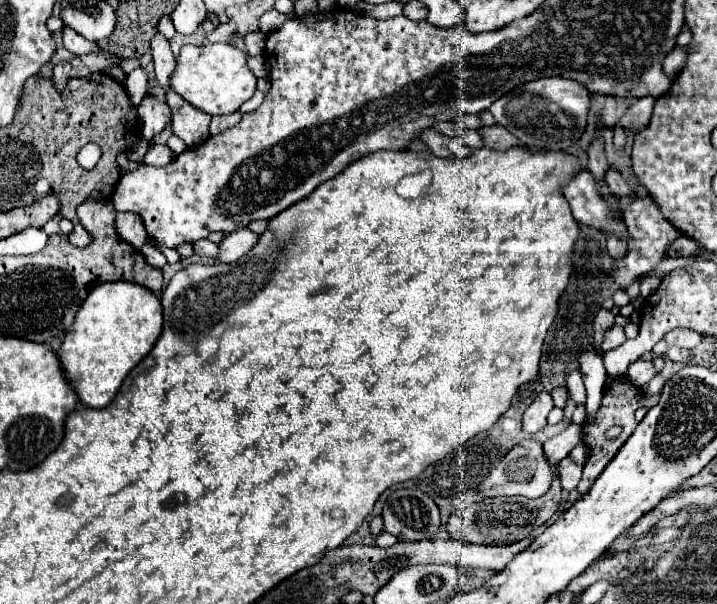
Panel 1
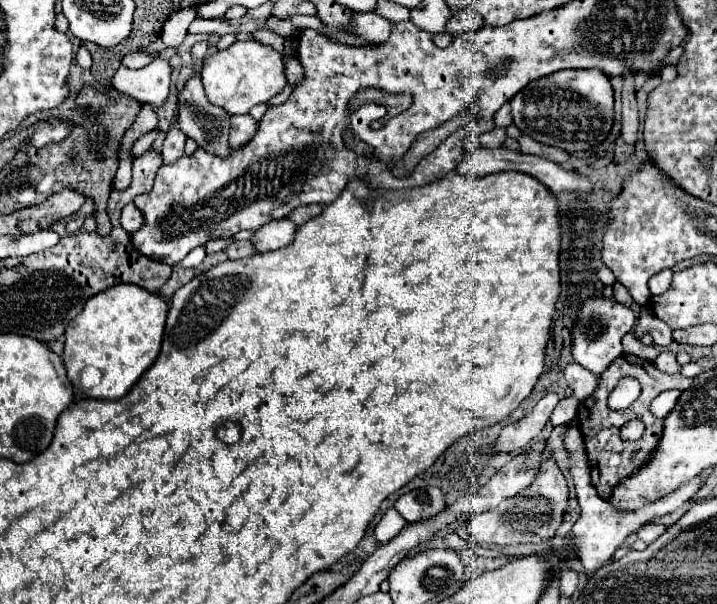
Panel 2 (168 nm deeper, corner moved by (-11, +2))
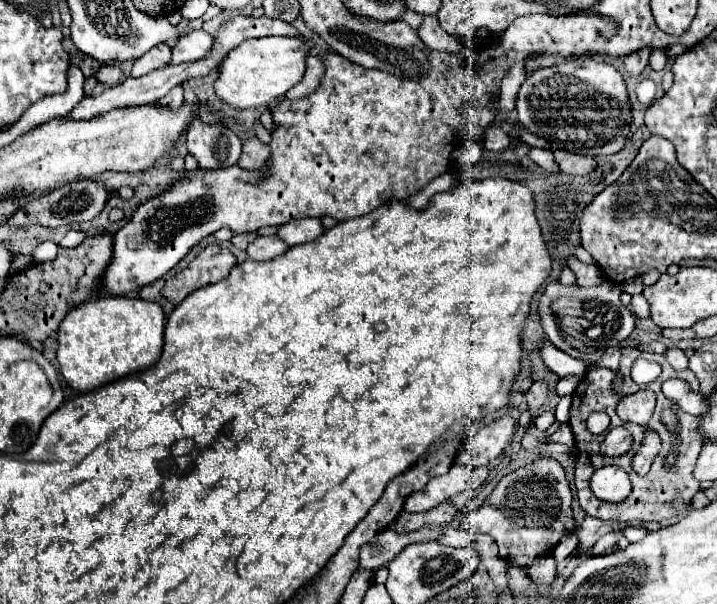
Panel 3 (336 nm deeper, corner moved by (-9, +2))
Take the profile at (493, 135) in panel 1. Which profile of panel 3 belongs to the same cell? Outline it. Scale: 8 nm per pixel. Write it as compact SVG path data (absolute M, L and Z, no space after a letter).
M555 151L555 161L563 173L571 175L587 175L597 163L591 157L581 157L581 155L571 155L565 151Z

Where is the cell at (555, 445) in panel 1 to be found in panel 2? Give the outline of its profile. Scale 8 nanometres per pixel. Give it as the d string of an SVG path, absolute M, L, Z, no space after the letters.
M547 459L541 465L541 469L535 475L533 489L537 489L537 495L533 495L533 497L519 497L517 495L517 497L505 499L493 511L475 515L467 525L469 535L475 541L495 543L495 545L501 545L501 547L541 545L541 543L549 541L555 535L557 527L561 525L565 509L567 509L567 501L569 501L567 481L565 481L563 473L559 471L559 467L553 459Z

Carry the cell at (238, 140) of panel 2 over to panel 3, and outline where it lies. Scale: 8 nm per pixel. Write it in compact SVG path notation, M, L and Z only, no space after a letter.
M249 135L247 139L243 139L243 151L237 165L243 169L255 169L255 167L261 169L267 157L269 157L269 145L261 143L255 135Z

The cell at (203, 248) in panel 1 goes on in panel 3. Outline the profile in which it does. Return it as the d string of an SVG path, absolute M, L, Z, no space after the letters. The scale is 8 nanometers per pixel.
M277 235L271 237L257 237L253 243L249 243L247 247L247 257L253 261L265 261L265 259L273 259L281 253L285 253L289 247L277 239Z

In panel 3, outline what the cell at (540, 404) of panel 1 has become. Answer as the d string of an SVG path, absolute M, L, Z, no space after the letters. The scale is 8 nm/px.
M503 415L483 427L471 443L467 443L457 455L455 461L469 467L487 467L495 461L513 441L515 425L509 415Z

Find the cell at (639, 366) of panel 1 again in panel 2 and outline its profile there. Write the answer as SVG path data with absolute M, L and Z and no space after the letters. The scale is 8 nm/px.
M669 349L661 351L661 355L659 355L653 363L655 363L655 367L659 367L659 369L665 371L665 373L679 373L679 371L681 371L681 365L677 363L675 353L669 351Z

